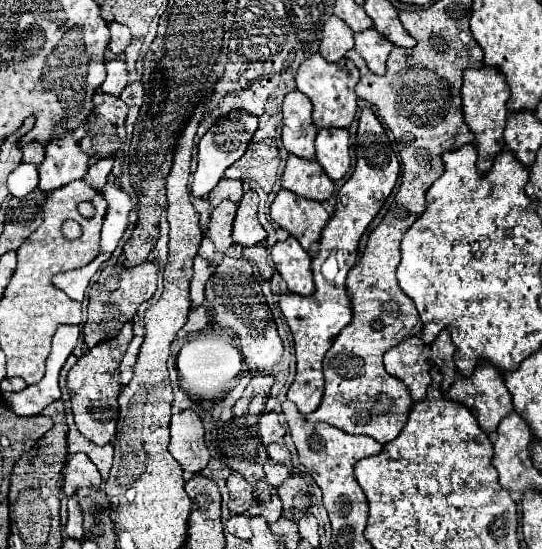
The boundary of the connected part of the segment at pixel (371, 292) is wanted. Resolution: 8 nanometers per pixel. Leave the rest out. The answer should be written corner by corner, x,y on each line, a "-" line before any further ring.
393,47
387,59
387,73
377,75
367,69
363,57
355,49
347,51
347,57
355,61
361,71
357,83
357,95
377,107
381,119
393,131
401,155
401,185
391,201
381,223
369,235
361,261
347,275
347,293
351,301
353,319
339,333
331,349
323,359
325,393
321,405
305,419
311,423
325,421
345,433
369,435
379,443
387,443
399,435
411,409
411,393
383,367
383,355
391,347
403,341
407,319
415,317
415,329
409,335
419,335
421,321
413,301
401,291
395,279
395,269
401,261
399,241
411,223
425,211
425,193
437,177
443,175
441,153
449,143
449,149
473,143
473,133
463,119
461,109
461,77
455,73
435,73
427,65
415,65
415,53
419,49

